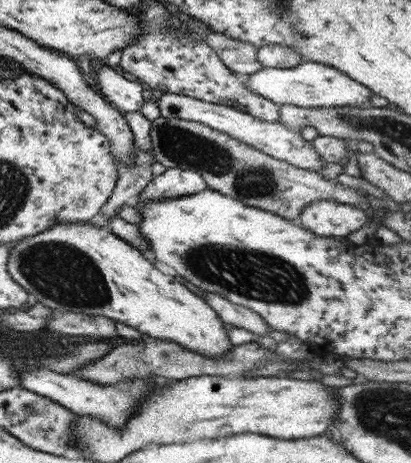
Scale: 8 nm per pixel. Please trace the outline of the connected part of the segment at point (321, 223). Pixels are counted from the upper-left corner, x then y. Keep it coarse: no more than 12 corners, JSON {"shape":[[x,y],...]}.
{"shape":[[319,199],[297,222],[316,236],[345,238],[368,222],[359,208]]}

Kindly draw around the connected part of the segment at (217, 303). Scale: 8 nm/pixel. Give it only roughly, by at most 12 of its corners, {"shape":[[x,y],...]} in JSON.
{"shape":[[202,291],[204,301],[225,324],[253,336],[271,331],[252,310]]}

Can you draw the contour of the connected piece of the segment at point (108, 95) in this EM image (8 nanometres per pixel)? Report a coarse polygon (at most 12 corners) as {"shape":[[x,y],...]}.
{"shape":[[107,65],[95,73],[97,90],[120,112],[141,110],[142,84]]}

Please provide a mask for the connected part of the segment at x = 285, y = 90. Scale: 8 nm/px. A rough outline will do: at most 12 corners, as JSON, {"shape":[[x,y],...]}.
{"shape":[[331,65],[261,67],[245,87],[277,106],[364,106],[373,93]]}

